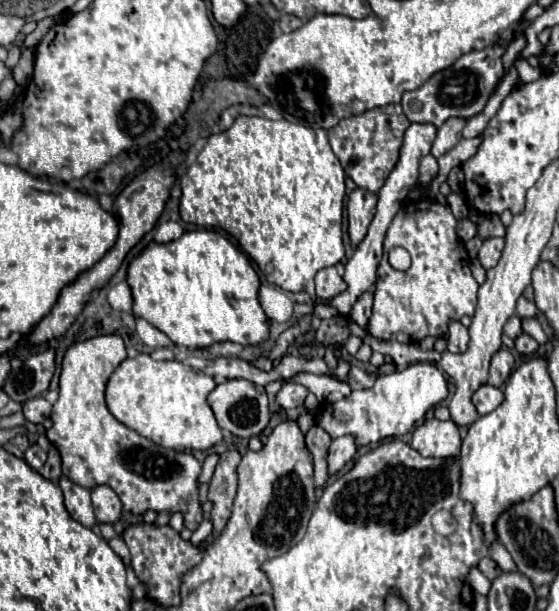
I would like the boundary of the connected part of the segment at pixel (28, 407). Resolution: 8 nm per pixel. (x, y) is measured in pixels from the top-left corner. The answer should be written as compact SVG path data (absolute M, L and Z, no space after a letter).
M42 396L26 400L22 404L22 414L26 416L26 420L34 422L34 424L42 424L44 418L48 418L52 412L52 404L48 400L44 400Z

